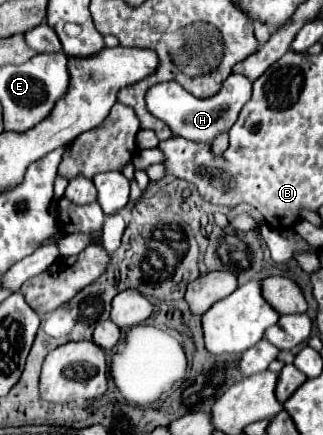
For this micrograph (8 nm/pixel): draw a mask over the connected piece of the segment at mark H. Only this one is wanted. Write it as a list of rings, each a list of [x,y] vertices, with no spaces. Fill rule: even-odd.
[[[231,73],[221,91],[215,93],[213,97],[207,99],[197,99],[195,95],[191,95],[189,91],[185,91],[179,83],[157,83],[153,87],[149,87],[145,101],[147,101],[147,109],[161,121],[165,121],[173,135],[179,135],[183,139],[189,141],[197,141],[197,143],[205,143],[205,145],[213,145],[213,141],[221,135],[221,133],[229,133],[229,129],[233,127],[233,123],[237,121],[239,111],[243,109],[243,105],[251,99],[251,81],[243,75],[235,75]]]

